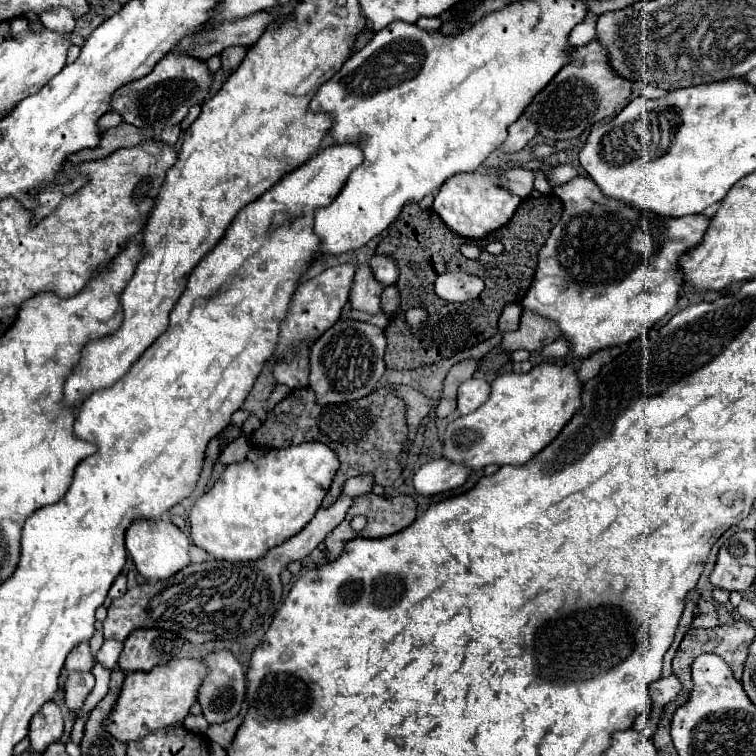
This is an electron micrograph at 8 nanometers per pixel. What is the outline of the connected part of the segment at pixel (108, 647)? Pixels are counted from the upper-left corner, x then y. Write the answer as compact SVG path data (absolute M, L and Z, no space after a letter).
M104 641L100 651L96 653L96 661L106 667L108 671L114 671L118 665L118 657L122 653L122 643L120 641Z

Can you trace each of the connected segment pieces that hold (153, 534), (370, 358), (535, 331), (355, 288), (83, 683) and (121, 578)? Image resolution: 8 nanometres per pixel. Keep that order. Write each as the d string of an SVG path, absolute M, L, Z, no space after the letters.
M160 517L158 521L136 521L126 531L126 549L132 557L138 573L148 581L164 581L166 577L172 577L186 565L190 565L188 555L190 539L168 519Z
M346 319L332 325L310 349L310 389L316 395L316 403L318 405L346 403L346 401L354 401L372 393L384 373L384 349L386 349L384 331L372 323Z
M522 313L520 327L514 333L506 333L502 337L502 349L506 353L526 349L526 351L540 351L544 345L556 341L560 337L558 329L550 325L550 321L542 321L542 317L534 317L532 313Z
M360 265L358 273L354 277L354 285L350 289L350 307L352 311L364 311L368 315L378 315L382 313L380 307L380 295L382 295L382 285L374 281L374 275L368 265Z
M70 673L70 677L66 679L66 697L64 697L68 709L76 713L82 707L86 695L92 691L92 687L94 687L92 673Z
M118 575L116 581L114 581L114 585L112 585L112 589L110 589L110 593L108 593L108 597L110 599L118 599L124 593L126 593L126 575Z

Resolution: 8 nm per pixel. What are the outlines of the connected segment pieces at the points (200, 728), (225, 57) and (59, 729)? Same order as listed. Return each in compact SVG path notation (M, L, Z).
M196 715L186 717L184 727L192 733L198 733L198 735L206 735L206 731L208 731L208 723L204 721L204 717L196 717Z
M228 47L220 53L222 71L226 73L226 77L230 77L238 69L238 65L242 63L244 57L246 57L246 47Z
M48 701L30 721L30 749L44 753L48 745L60 741L64 735L64 719L54 701Z

